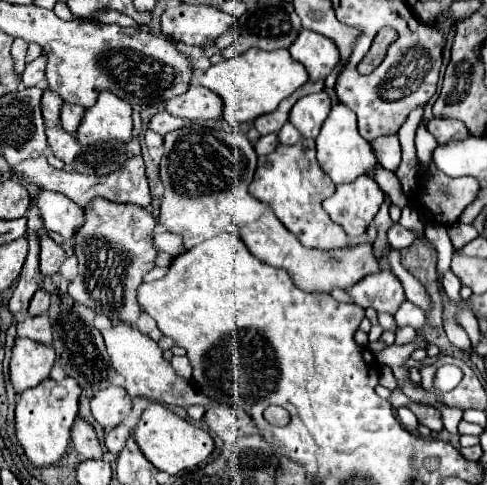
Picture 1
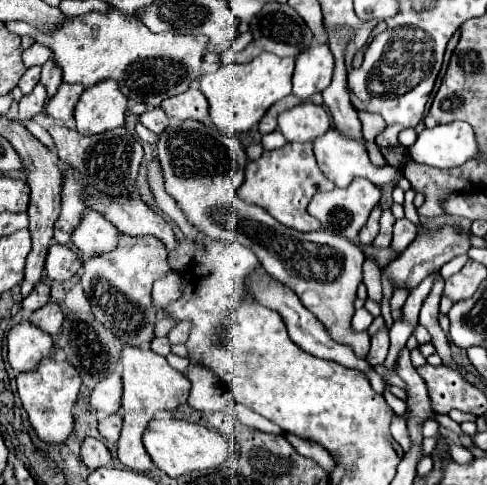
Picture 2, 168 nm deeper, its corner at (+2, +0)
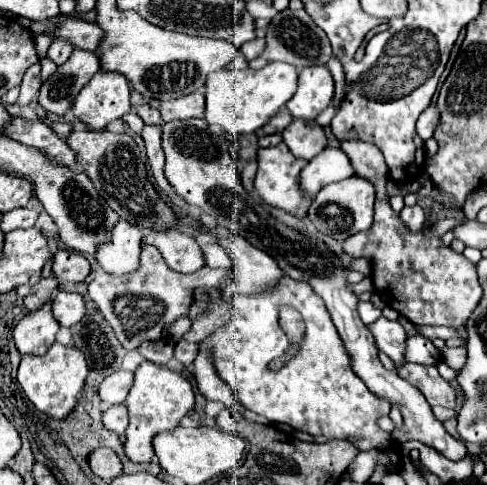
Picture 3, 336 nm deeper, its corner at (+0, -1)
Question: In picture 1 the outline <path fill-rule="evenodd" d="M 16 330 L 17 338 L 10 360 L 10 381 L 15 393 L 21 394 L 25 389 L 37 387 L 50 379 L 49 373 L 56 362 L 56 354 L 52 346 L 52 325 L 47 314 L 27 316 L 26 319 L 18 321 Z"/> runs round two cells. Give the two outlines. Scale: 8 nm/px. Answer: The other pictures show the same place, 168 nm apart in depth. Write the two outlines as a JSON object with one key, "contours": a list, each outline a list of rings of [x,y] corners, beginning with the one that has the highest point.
{"contours":[[[[47,314],[27,316],[17,323],[17,337],[52,346],[52,325]]],[[[17,337],[12,350],[10,381],[15,393],[21,394],[50,379],[49,373],[56,362],[53,346]]]]}

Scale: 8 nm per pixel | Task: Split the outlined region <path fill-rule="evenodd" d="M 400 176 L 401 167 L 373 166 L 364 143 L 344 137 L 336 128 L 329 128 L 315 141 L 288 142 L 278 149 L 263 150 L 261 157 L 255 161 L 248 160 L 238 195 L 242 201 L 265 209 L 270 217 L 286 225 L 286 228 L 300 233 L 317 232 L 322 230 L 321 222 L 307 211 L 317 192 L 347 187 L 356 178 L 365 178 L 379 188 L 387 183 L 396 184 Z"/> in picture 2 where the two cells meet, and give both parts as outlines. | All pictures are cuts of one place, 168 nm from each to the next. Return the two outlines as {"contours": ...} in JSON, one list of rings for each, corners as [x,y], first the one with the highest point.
{"contours":[[[[329,128],[325,134],[317,137],[315,141],[312,141],[312,147],[322,176],[332,181],[336,188],[347,187],[356,178],[365,178],[379,188],[387,183],[396,184],[396,180],[401,176],[401,167],[391,165],[377,168],[373,166],[364,143],[344,137],[336,128]]],[[[288,142],[278,149],[263,150],[259,159],[246,162],[245,179],[238,195],[242,201],[265,209],[270,217],[286,225],[286,228],[308,233],[322,230],[321,222],[307,211],[312,197],[317,192],[332,191],[334,188],[333,182],[322,176],[319,170],[312,142]]]]}

